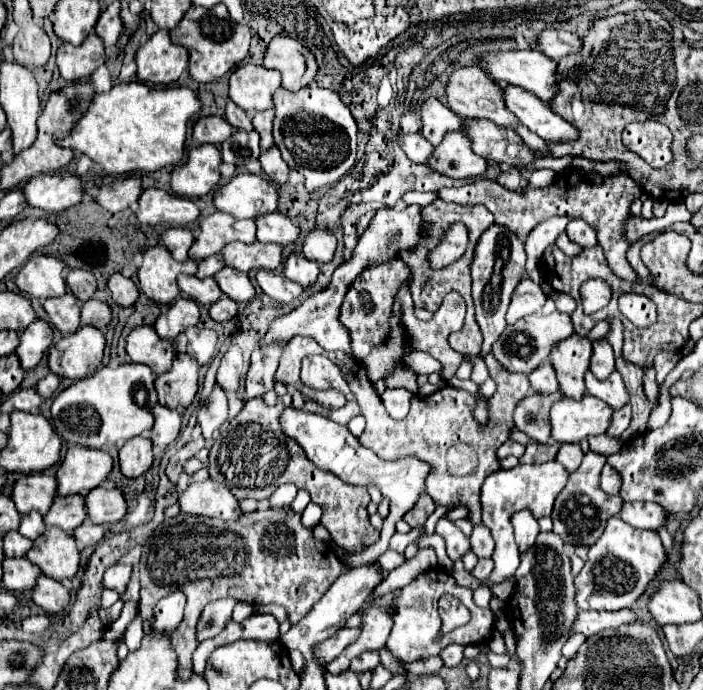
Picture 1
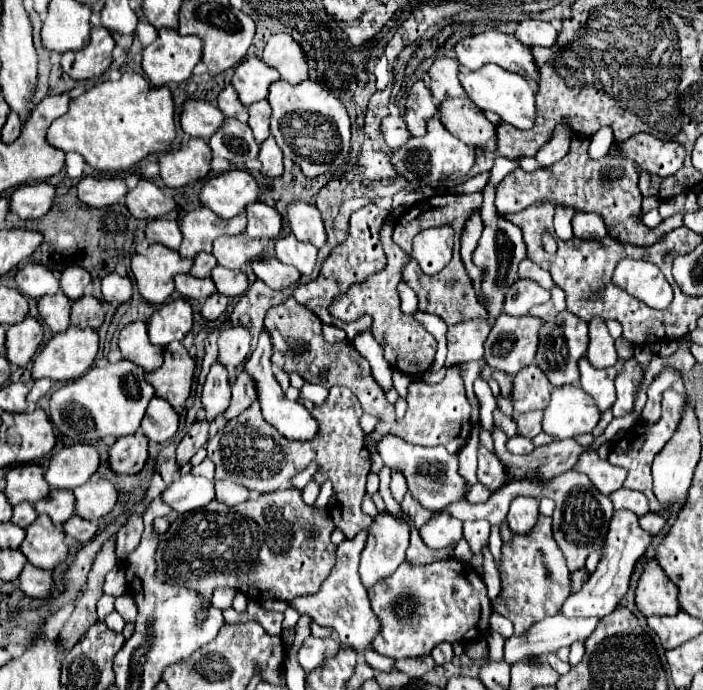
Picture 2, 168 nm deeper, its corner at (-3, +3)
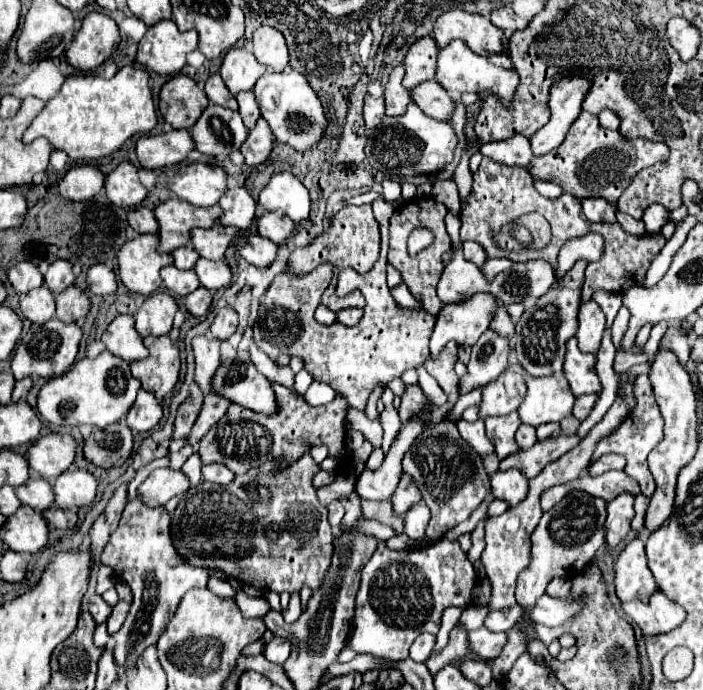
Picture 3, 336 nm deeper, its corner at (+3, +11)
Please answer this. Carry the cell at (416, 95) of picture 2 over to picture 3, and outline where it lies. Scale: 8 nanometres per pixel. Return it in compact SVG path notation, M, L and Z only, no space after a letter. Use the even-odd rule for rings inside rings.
M403 65L395 67L395 71L391 73L389 83L385 87L385 95L383 95L385 97L385 113L389 117L395 117L395 115L405 113L407 105L411 103L411 91L401 85L403 83L403 77L405 77L403 71L405 71Z

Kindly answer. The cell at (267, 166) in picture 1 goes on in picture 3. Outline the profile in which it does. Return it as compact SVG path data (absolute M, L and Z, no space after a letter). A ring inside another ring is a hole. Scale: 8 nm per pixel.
M259 119L257 125L255 125L255 129L249 131L247 141L239 149L245 155L245 163L253 165L253 167L265 163L269 159L269 155L271 155L273 141L275 141L275 137L273 137L267 121Z

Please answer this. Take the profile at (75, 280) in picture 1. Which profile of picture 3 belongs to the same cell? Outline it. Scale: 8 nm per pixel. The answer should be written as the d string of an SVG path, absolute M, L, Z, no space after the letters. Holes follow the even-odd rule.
M53 261L49 265L49 271L45 273L45 285L53 293L65 291L69 285L73 285L73 281L75 281L75 273L69 261Z

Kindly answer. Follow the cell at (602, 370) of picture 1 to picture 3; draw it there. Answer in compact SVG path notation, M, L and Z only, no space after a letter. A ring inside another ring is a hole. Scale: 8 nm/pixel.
M591 299L581 303L579 307L579 331L577 341L583 353L597 353L601 345L601 337L605 331L605 315L601 307Z

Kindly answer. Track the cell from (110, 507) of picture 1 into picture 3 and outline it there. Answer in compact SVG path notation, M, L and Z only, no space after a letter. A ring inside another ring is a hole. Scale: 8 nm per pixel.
M69 469L55 483L55 505L77 511L91 505L97 495L97 479L85 469Z

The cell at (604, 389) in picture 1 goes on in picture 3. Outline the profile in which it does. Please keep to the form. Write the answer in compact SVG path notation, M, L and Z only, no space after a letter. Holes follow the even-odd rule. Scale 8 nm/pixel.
M571 337L567 343L567 355L563 363L565 377L571 385L571 391L575 395L585 395L585 393L599 393L601 383L595 371L595 355L591 353L581 353L577 347L577 339Z

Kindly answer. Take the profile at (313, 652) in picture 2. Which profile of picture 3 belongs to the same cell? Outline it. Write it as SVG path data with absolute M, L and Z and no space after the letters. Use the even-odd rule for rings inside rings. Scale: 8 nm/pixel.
M275 637L269 645L265 645L263 655L265 655L269 661L273 661L273 663L283 665L283 663L287 661L291 649L293 649L293 643L291 643L289 639L285 639L285 637Z

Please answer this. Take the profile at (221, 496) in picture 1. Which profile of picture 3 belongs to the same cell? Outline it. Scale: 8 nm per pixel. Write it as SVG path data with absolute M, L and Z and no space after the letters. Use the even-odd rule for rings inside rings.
M167 467L167 469L155 469L147 477L147 481L139 487L139 495L143 497L145 505L159 507L173 497L185 495L189 487L191 487L191 481L183 471L175 471Z

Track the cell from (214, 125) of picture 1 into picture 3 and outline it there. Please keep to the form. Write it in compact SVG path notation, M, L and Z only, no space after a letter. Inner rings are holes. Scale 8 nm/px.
M187 75L171 77L159 93L159 111L173 129L191 129L207 103L205 91Z

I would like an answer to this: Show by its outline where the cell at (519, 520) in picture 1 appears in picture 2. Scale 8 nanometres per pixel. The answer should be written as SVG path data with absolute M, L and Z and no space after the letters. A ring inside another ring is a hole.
M515 497L507 513L507 523L511 531L527 533L527 529L535 525L537 513L539 513L539 503L533 497Z

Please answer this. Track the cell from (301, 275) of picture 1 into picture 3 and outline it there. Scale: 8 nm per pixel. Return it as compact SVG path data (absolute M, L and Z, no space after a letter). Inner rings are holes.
M261 213L257 217L257 231L261 237L267 237L275 241L277 245L283 245L295 231L295 223L285 217L283 213Z

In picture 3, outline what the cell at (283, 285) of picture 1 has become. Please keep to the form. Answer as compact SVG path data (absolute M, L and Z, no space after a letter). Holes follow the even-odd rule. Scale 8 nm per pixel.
M245 233L237 237L235 247L237 247L237 253L245 261L249 261L251 265L255 265L259 269L269 267L277 259L277 251L279 251L279 247L273 241L267 241L261 235L247 235L245 237Z

